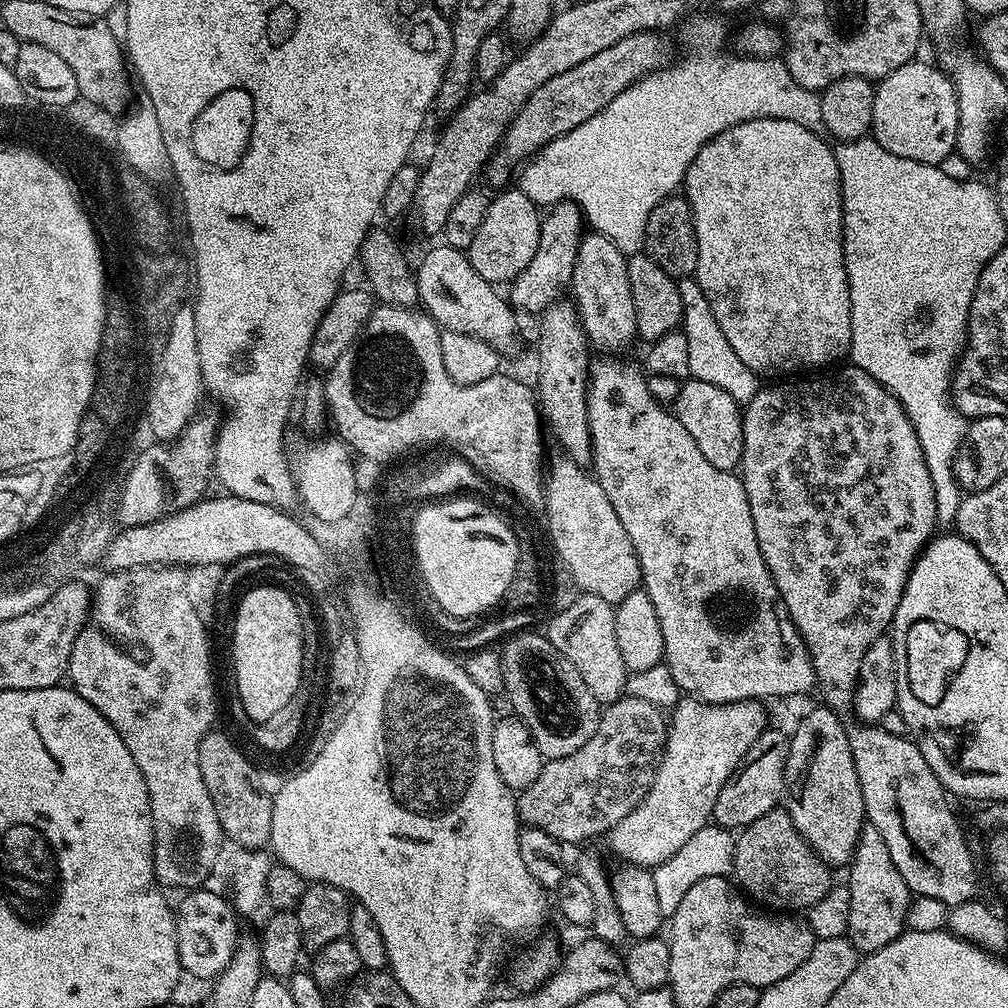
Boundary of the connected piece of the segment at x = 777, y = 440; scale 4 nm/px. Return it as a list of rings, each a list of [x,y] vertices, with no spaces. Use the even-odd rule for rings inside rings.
[[[855,366],[847,367],[832,370],[837,372],[829,371],[827,374],[812,374],[807,378],[788,378],[783,382],[772,382],[769,383],[772,384],[769,388],[768,385],[761,387],[742,412],[742,459],[738,469],[750,502],[750,518],[754,518],[754,534],[758,534],[758,550],[762,550],[762,558],[774,578],[779,603],[786,606],[798,634],[808,648],[816,671],[818,692],[824,695],[823,703],[832,711],[841,714],[853,711],[852,699],[856,696],[858,669],[862,666],[862,657],[866,655],[866,650],[870,650],[870,646],[874,646],[879,636],[889,631],[894,614],[898,610],[898,602],[902,602],[908,575],[912,573],[912,567],[928,541],[933,539],[938,523],[934,482],[926,458],[922,454],[918,434],[906,410],[900,405],[898,398],[894,398],[894,394],[890,394],[878,381],[870,378],[870,374]]]

